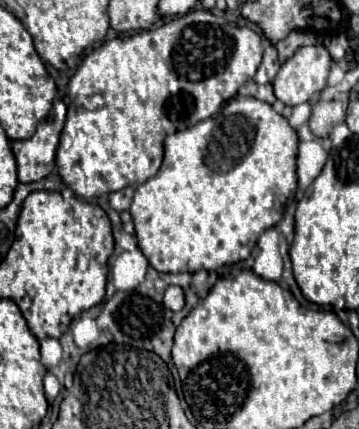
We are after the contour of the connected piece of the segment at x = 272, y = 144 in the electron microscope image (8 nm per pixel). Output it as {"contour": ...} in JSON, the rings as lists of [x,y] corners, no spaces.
{"contour":[[[242,95],[232,97],[222,107],[220,117],[214,115],[172,137],[168,135],[160,171],[136,187],[130,207],[138,245],[150,265],[162,273],[196,273],[200,269],[214,271],[222,265],[248,259],[260,233],[282,219],[284,203],[296,193],[296,151],[298,135],[288,119],[276,113],[272,105]]]}

